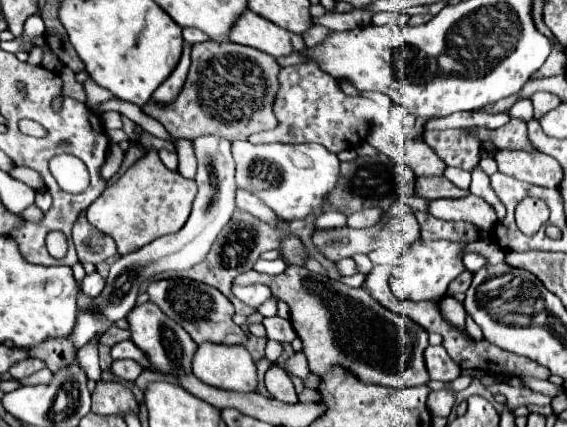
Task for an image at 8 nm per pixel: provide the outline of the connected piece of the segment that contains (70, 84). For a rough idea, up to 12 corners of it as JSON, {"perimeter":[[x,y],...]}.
{"perimeter":[[67,67],[61,71],[65,97],[85,101],[83,83]]}

